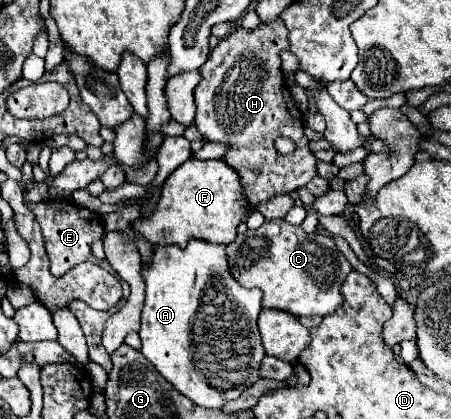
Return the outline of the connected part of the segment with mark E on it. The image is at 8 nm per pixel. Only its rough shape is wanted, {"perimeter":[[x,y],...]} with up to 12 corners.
{"perimeter":[[67,200],[29,202],[41,224],[51,274],[93,256],[101,216]]}

